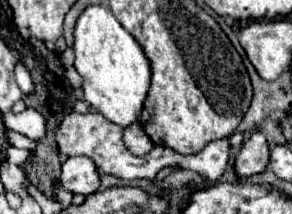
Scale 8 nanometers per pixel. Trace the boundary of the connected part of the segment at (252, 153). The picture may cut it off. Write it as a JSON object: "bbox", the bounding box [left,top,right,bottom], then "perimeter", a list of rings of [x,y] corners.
{"bbox":[235,132,269,178],"perimeter":[[[255,132],[249,140],[243,142],[237,158],[235,158],[235,172],[239,178],[249,178],[253,174],[265,172],[269,164],[269,148],[263,132]]]}

